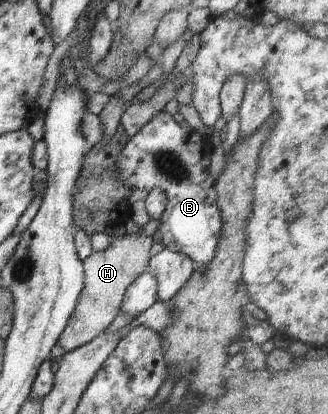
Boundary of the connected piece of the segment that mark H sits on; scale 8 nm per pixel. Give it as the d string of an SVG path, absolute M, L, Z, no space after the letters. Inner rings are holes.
M132 231L130 234L116 238L111 246L103 252L93 252L84 266L84 288L79 296L75 311L70 317L69 324L57 343L65 352L69 352L88 344L102 333L107 331L109 325L120 312L123 298L127 288L133 284L137 276L149 271L149 250L154 244L151 237Z

